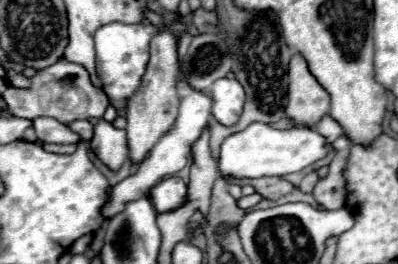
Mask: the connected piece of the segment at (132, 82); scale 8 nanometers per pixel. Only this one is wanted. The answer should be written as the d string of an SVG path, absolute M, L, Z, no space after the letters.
M108 23L94 33L96 41L96 73L102 81L102 91L108 95L110 105L118 111L120 117L126 117L128 101L140 87L140 79L146 71L150 59L150 41L158 35L160 29L156 25L126 25L126 23Z

